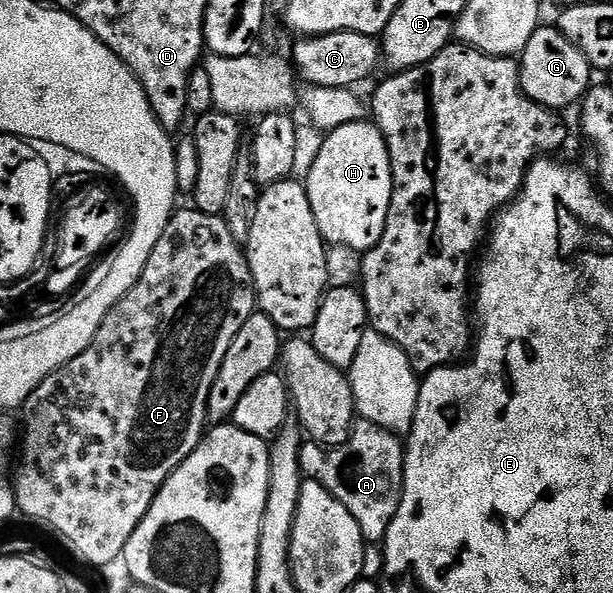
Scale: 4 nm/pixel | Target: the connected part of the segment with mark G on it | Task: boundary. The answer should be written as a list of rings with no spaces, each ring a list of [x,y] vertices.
[[[540,24],[529,36],[522,54],[518,55],[519,79],[523,94],[549,110],[563,112],[566,106],[582,103],[593,85],[593,67],[581,52],[559,30],[558,25]]]

